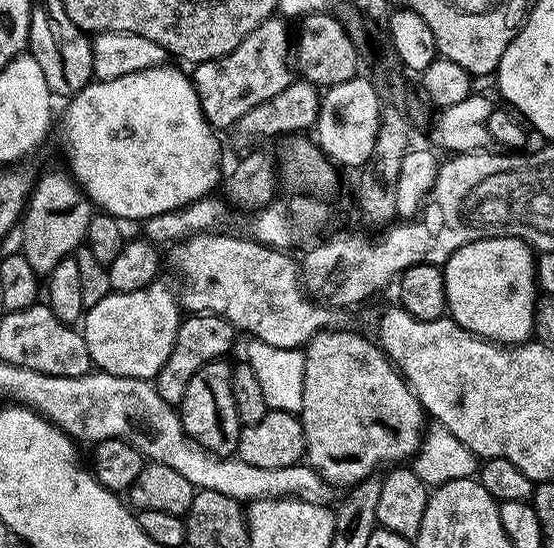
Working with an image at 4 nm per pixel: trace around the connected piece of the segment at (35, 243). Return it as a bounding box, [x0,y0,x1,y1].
[20,171,91,274]

